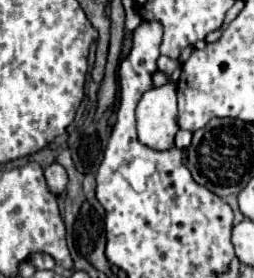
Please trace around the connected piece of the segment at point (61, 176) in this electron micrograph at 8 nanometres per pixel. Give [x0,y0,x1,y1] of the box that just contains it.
[45,163,67,195]

